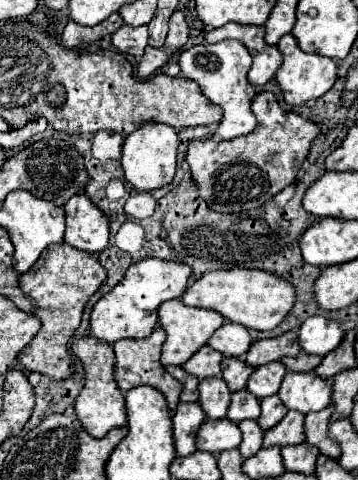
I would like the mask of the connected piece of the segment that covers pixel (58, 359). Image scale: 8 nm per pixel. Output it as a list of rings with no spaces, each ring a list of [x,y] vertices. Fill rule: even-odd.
[[[64,242],[48,246],[40,254],[40,260],[34,264],[34,268],[28,270],[26,274],[20,274],[18,284],[26,294],[26,298],[32,300],[34,314],[42,322],[38,334],[18,354],[18,362],[28,372],[40,372],[56,380],[64,380],[72,376],[74,364],[68,354],[68,340],[72,338],[74,330],[80,326],[80,318],[88,298],[100,288],[104,280],[106,280],[106,270],[96,256],[76,250]]]

